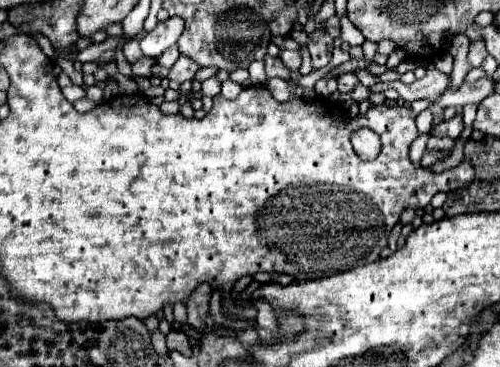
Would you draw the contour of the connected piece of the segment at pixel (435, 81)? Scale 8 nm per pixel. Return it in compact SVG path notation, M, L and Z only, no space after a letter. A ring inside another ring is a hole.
M420 61L420 65L427 69L427 76L421 80L415 80L413 84L403 84L403 82L391 82L385 88L395 88L397 94L405 100L405 102L413 102L413 100L427 100L429 104L435 104L441 94L445 92L445 88L449 86L449 74L439 72L433 64L426 61Z

